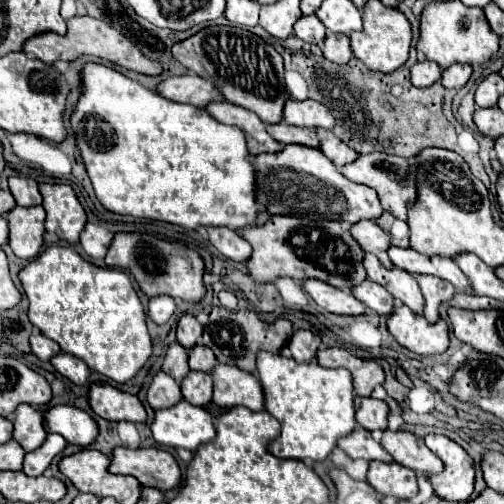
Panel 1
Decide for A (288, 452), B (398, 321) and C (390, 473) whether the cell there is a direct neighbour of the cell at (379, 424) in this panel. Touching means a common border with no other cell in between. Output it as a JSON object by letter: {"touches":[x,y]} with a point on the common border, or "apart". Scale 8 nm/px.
{"A":{"touches":[354,409]},"B":"apart","C":"apart"}

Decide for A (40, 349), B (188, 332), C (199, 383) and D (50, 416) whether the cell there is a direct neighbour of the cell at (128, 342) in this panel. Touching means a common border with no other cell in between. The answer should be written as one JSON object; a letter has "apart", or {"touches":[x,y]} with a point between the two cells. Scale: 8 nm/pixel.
{"A":{"touches":[49,338]},"B":"apart","C":"apart","D":"apart"}

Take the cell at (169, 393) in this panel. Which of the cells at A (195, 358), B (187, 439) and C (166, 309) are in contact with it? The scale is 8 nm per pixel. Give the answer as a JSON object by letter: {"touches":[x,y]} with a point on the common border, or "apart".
{"A":"apart","B":{"touches":[169,406]},"C":"apart"}

